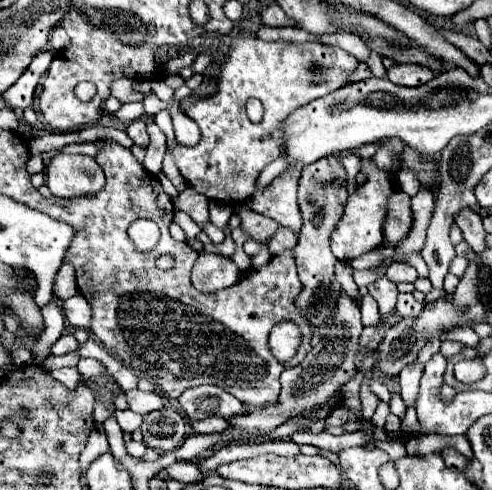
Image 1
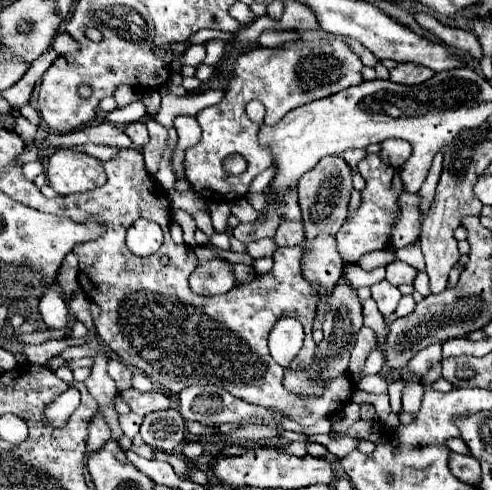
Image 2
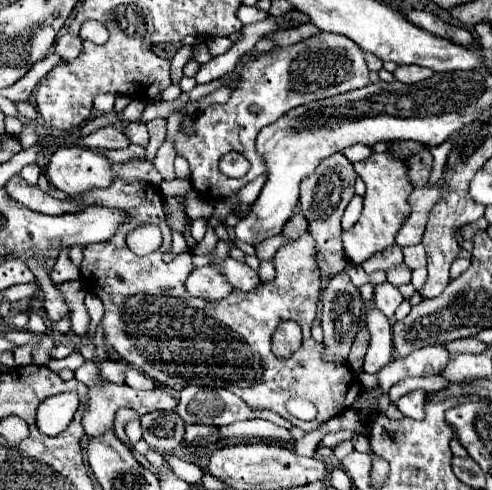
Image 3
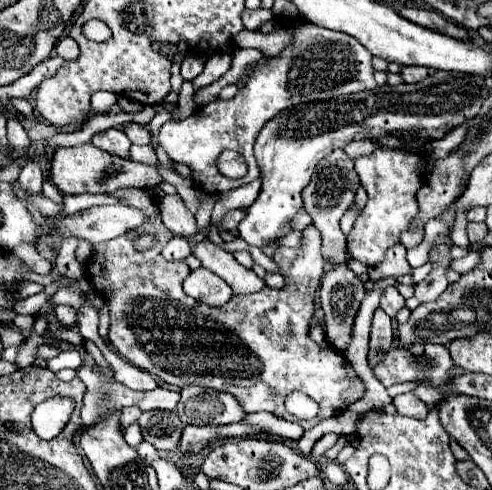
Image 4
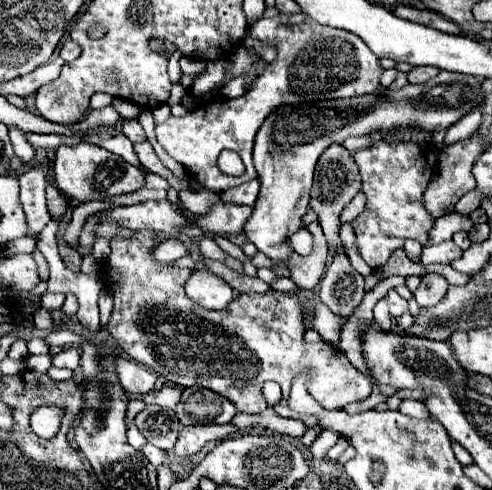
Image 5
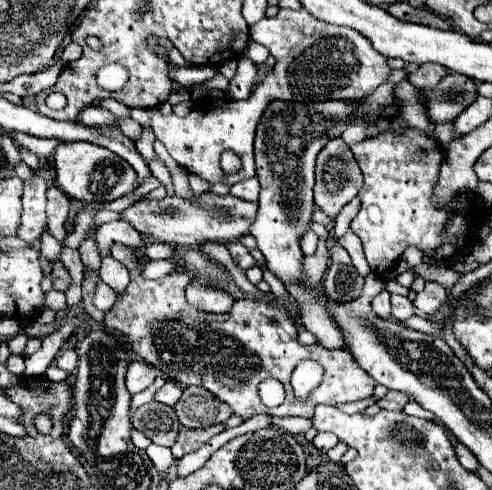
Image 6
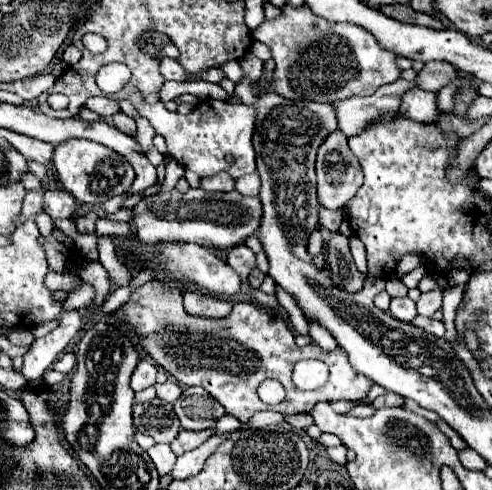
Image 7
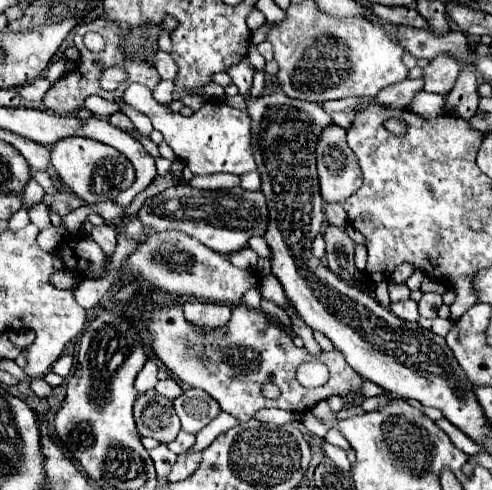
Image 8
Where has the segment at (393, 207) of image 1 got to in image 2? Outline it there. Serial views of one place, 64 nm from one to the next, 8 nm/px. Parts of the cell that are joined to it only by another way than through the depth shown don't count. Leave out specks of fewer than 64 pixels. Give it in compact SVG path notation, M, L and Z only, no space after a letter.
M400 194L400 216L396 218L394 230L392 230L392 240L390 246L392 248L404 248L410 246L418 240L420 234L420 208L418 208L418 196L416 194Z

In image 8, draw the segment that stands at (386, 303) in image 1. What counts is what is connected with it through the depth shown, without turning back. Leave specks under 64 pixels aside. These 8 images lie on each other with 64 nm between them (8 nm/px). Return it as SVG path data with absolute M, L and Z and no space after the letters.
M402 300L402 302L396 302L396 304L390 304L390 310L398 316L398 318L402 318L402 320L406 320L406 322L418 322L418 304L414 302L414 300Z

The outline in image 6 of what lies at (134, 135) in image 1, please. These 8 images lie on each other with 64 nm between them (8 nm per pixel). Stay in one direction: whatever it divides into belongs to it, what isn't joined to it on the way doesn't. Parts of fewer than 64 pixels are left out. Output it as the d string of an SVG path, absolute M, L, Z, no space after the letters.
M122 118L118 120L118 128L130 138L130 140L138 140L140 138L140 132L142 132L142 126L138 122L134 122L132 118Z

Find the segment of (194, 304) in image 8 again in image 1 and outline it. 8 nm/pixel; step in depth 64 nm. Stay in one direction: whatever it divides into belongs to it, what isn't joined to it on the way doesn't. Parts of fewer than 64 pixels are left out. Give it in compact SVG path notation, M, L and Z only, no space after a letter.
M202 250L194 268L192 268L192 284L200 292L216 292L232 286L240 278L238 266L220 254Z

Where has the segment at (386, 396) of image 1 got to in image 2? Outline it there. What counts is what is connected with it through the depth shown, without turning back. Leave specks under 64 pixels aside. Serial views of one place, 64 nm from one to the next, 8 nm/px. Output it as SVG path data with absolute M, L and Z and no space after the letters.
M376 374L376 376L364 376L360 380L358 388L364 390L364 392L372 392L372 394L386 394L388 392L388 384L386 384L386 380L380 374Z

